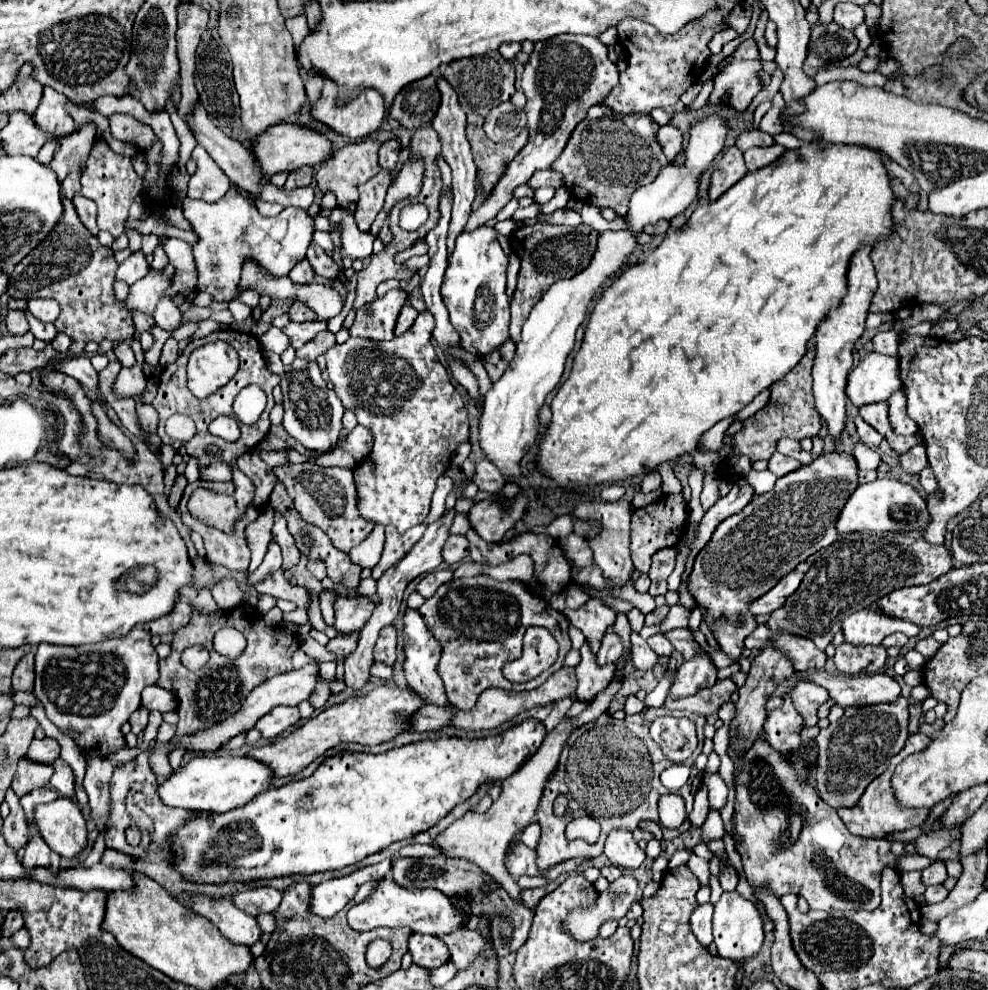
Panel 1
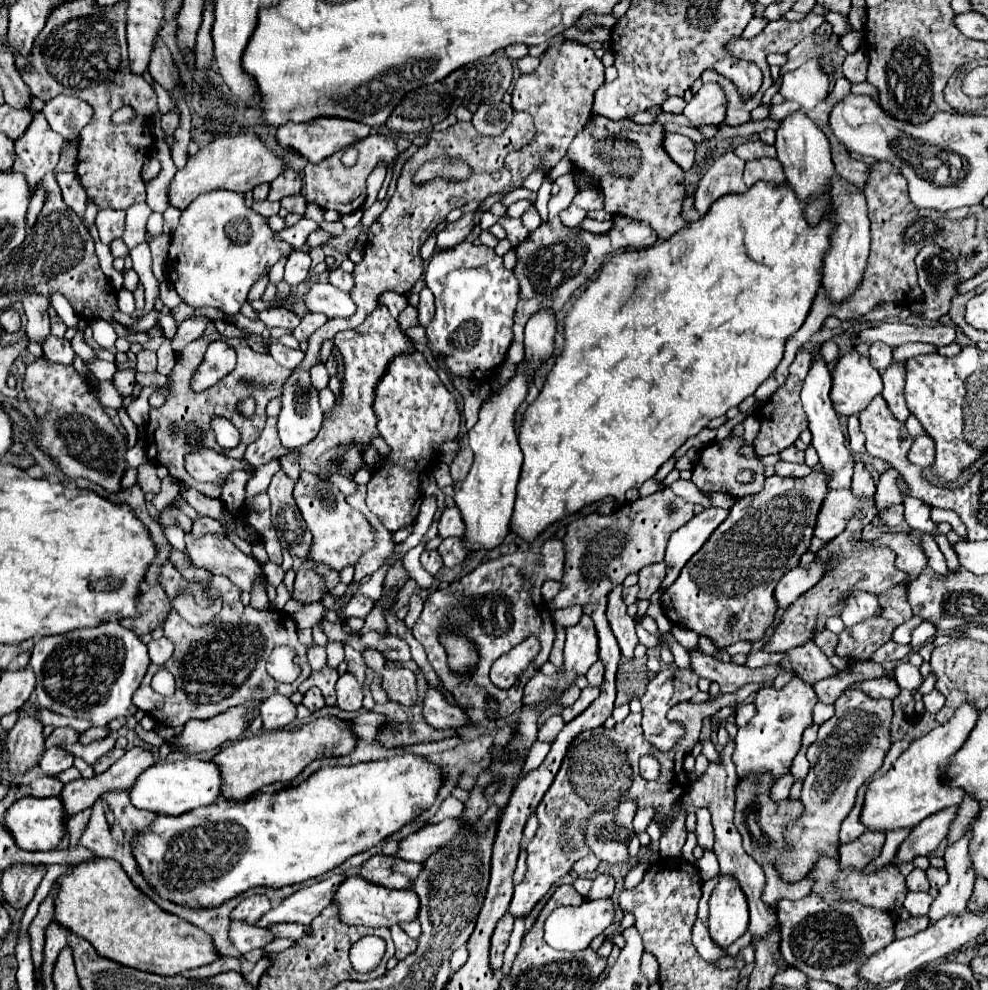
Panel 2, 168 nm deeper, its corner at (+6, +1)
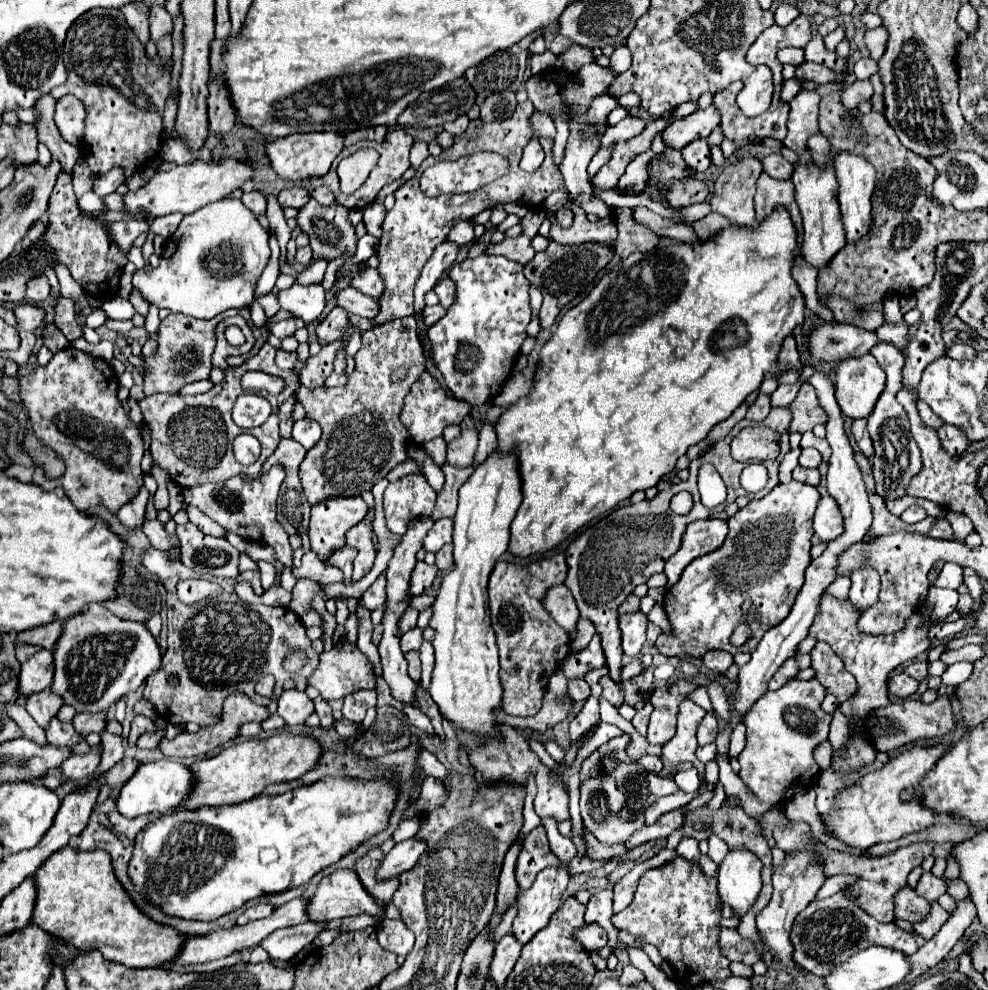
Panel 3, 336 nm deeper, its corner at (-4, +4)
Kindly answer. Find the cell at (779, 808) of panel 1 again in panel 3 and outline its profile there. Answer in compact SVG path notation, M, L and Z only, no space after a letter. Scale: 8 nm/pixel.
M911 886L899 888L899 892L893 896L893 902L895 902L895 918L903 918L909 922L917 922L929 912L929 902L917 896L915 888Z

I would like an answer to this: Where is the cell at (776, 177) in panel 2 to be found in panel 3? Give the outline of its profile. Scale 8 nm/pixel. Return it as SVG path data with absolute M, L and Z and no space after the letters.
M761 172L759 180L757 180L757 194L755 194L755 212L757 212L757 220L763 220L777 204L783 204L797 230L799 230L799 240L801 240L801 212L797 208L795 202L795 186L791 180L773 180L769 174Z

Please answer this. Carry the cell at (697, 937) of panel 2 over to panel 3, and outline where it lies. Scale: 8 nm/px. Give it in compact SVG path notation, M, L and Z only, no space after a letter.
M721 928L719 930L719 948L721 954L729 960L729 962L743 962L743 964L755 964L757 958L757 950L753 946L751 940L745 940L739 936L739 932L735 928Z

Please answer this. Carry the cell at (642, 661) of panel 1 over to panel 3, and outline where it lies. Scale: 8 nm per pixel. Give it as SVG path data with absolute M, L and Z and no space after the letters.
M639 610L639 612L627 612L619 618L621 624L621 634L623 634L623 654L627 656L637 656L645 644L645 632L647 632L647 616Z

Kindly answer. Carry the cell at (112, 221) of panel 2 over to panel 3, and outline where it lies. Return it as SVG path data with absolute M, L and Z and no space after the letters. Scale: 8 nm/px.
M87 192L85 196L81 196L79 198L79 208L83 208L83 210L89 210L89 212L107 212L107 206L105 206L105 202L99 198L99 196L95 196L93 192Z

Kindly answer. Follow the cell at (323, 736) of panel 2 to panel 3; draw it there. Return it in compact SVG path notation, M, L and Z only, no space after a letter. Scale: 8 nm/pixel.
M279 730L269 738L251 738L241 744L233 744L219 752L219 756L199 760L191 764L197 772L197 792L189 796L189 802L183 808L197 810L201 806L223 806L239 804L251 800L273 782L291 782L301 778L305 772L313 770L321 760L323 748L317 738L307 734L293 734L289 730Z

